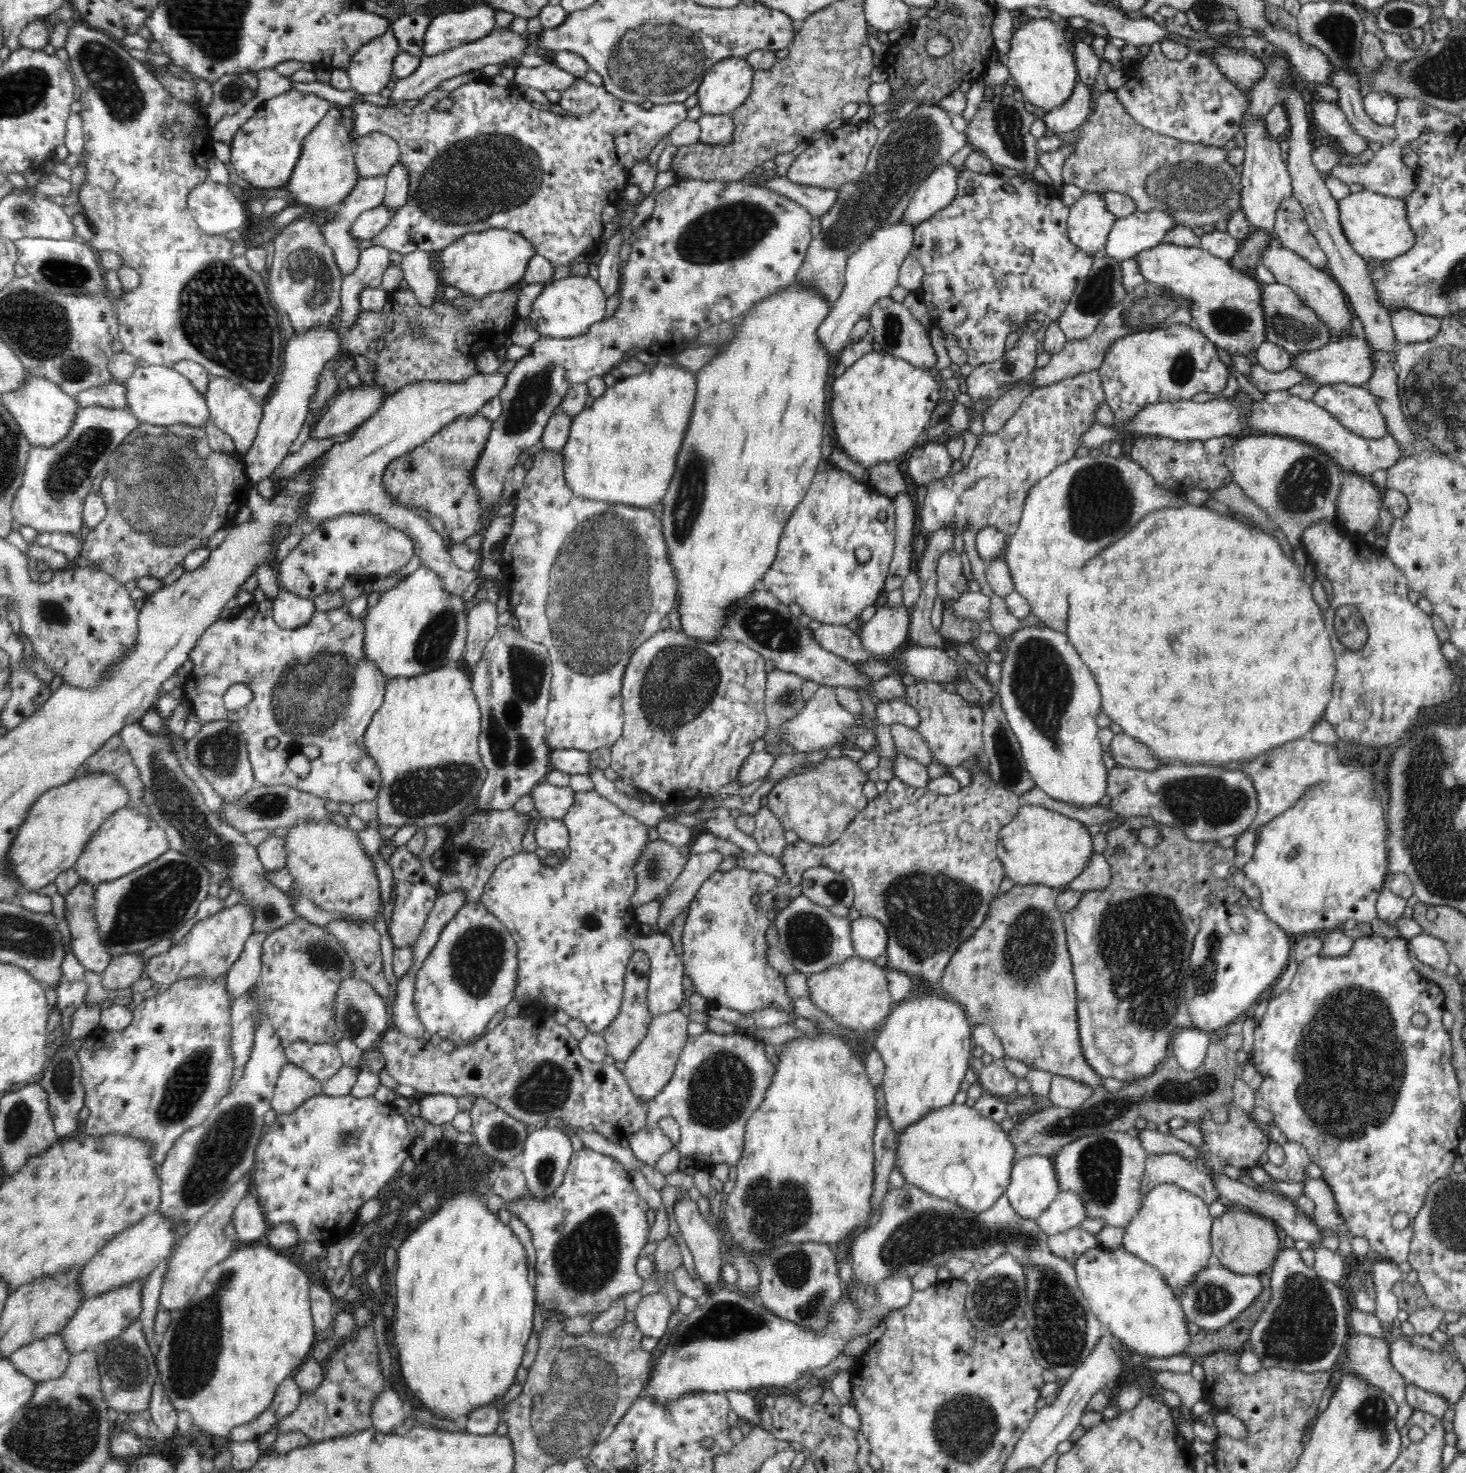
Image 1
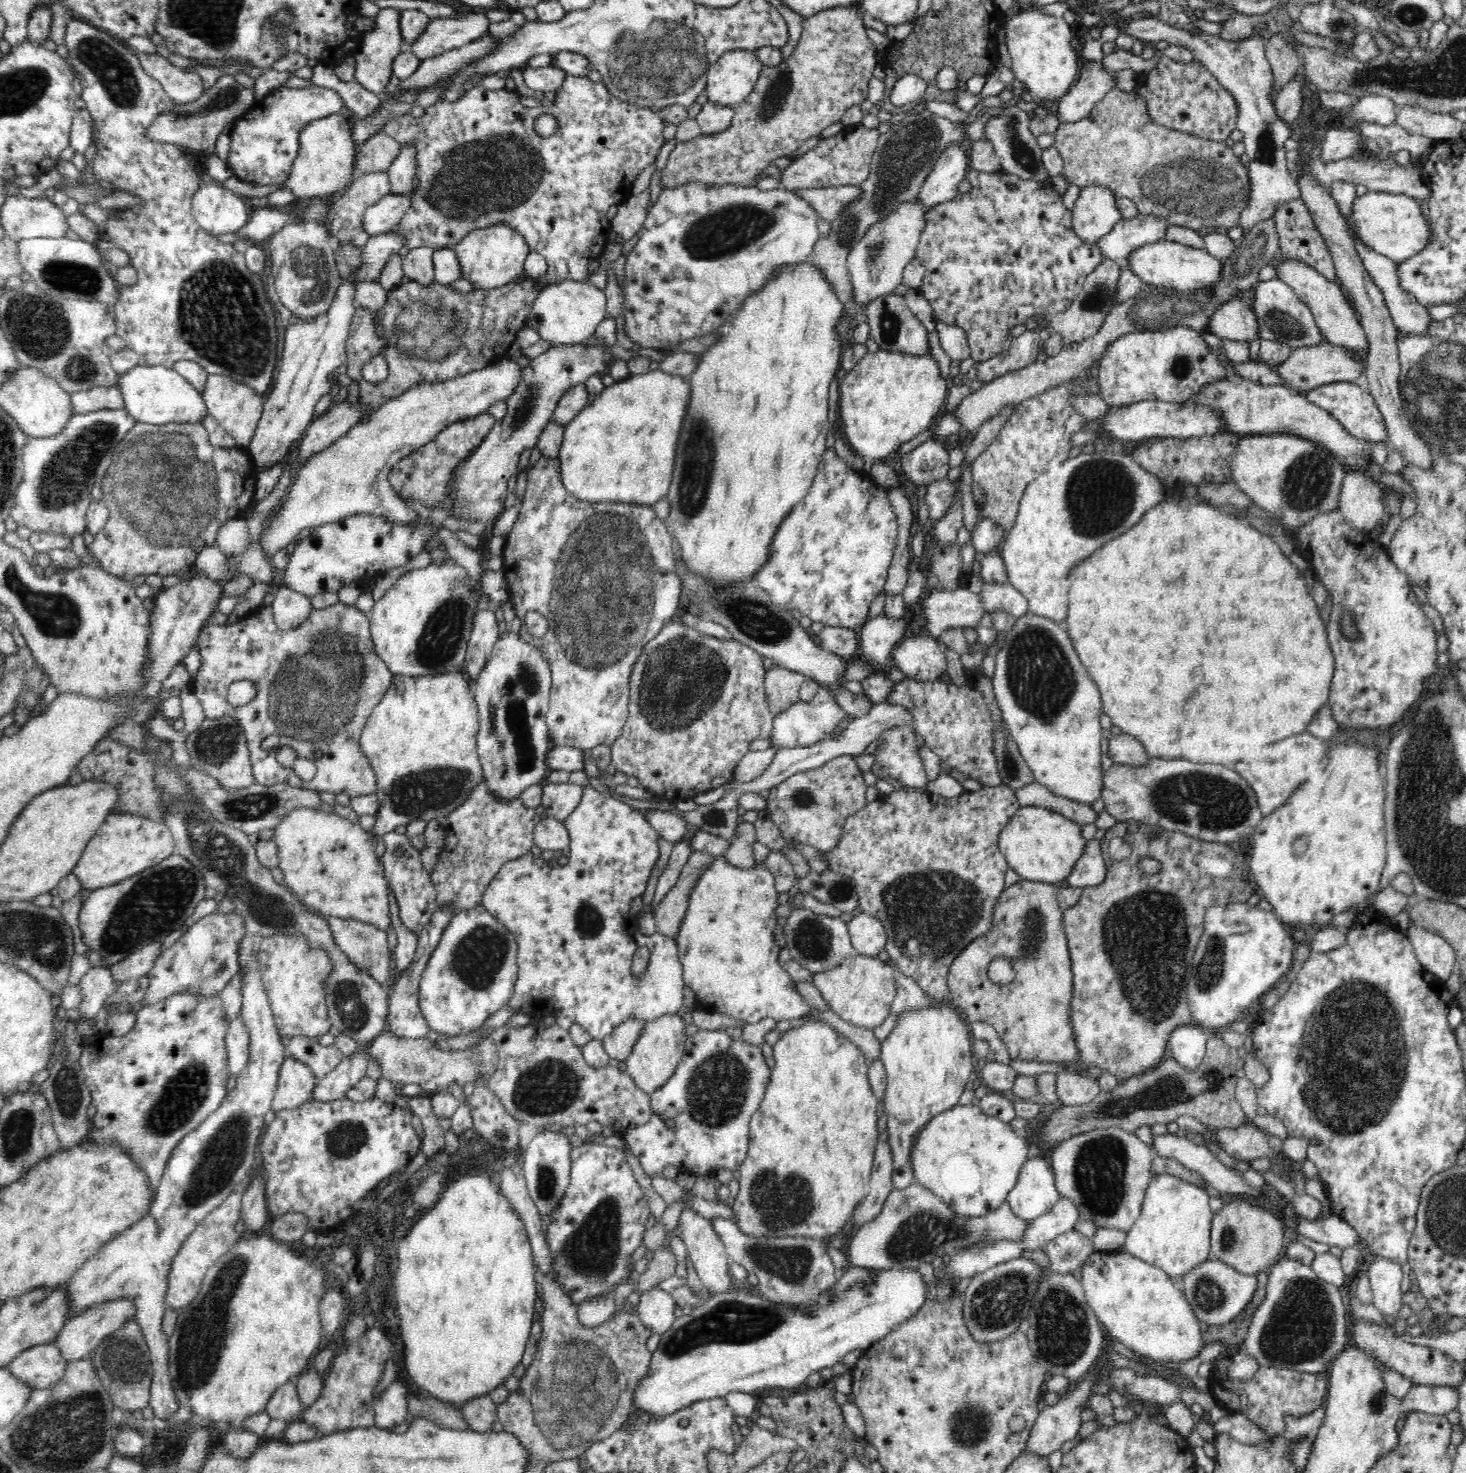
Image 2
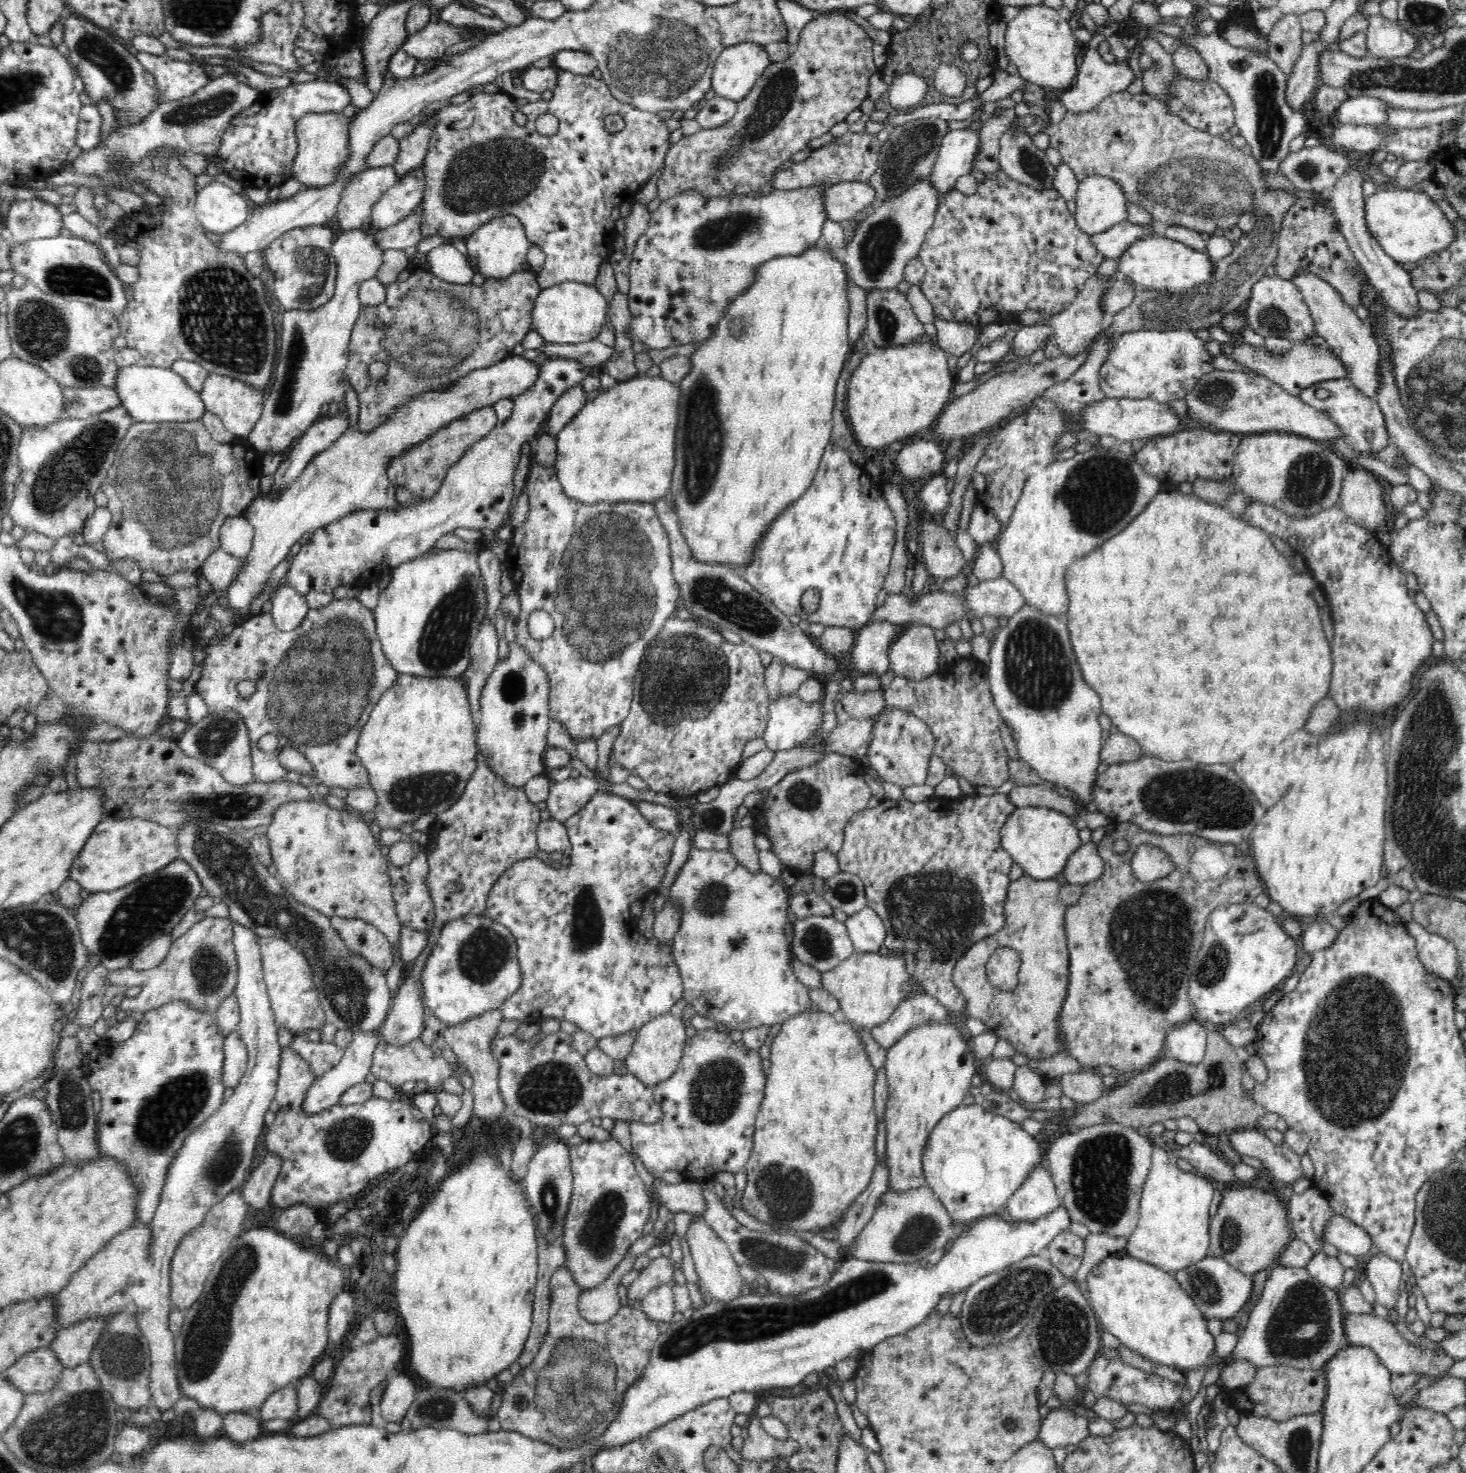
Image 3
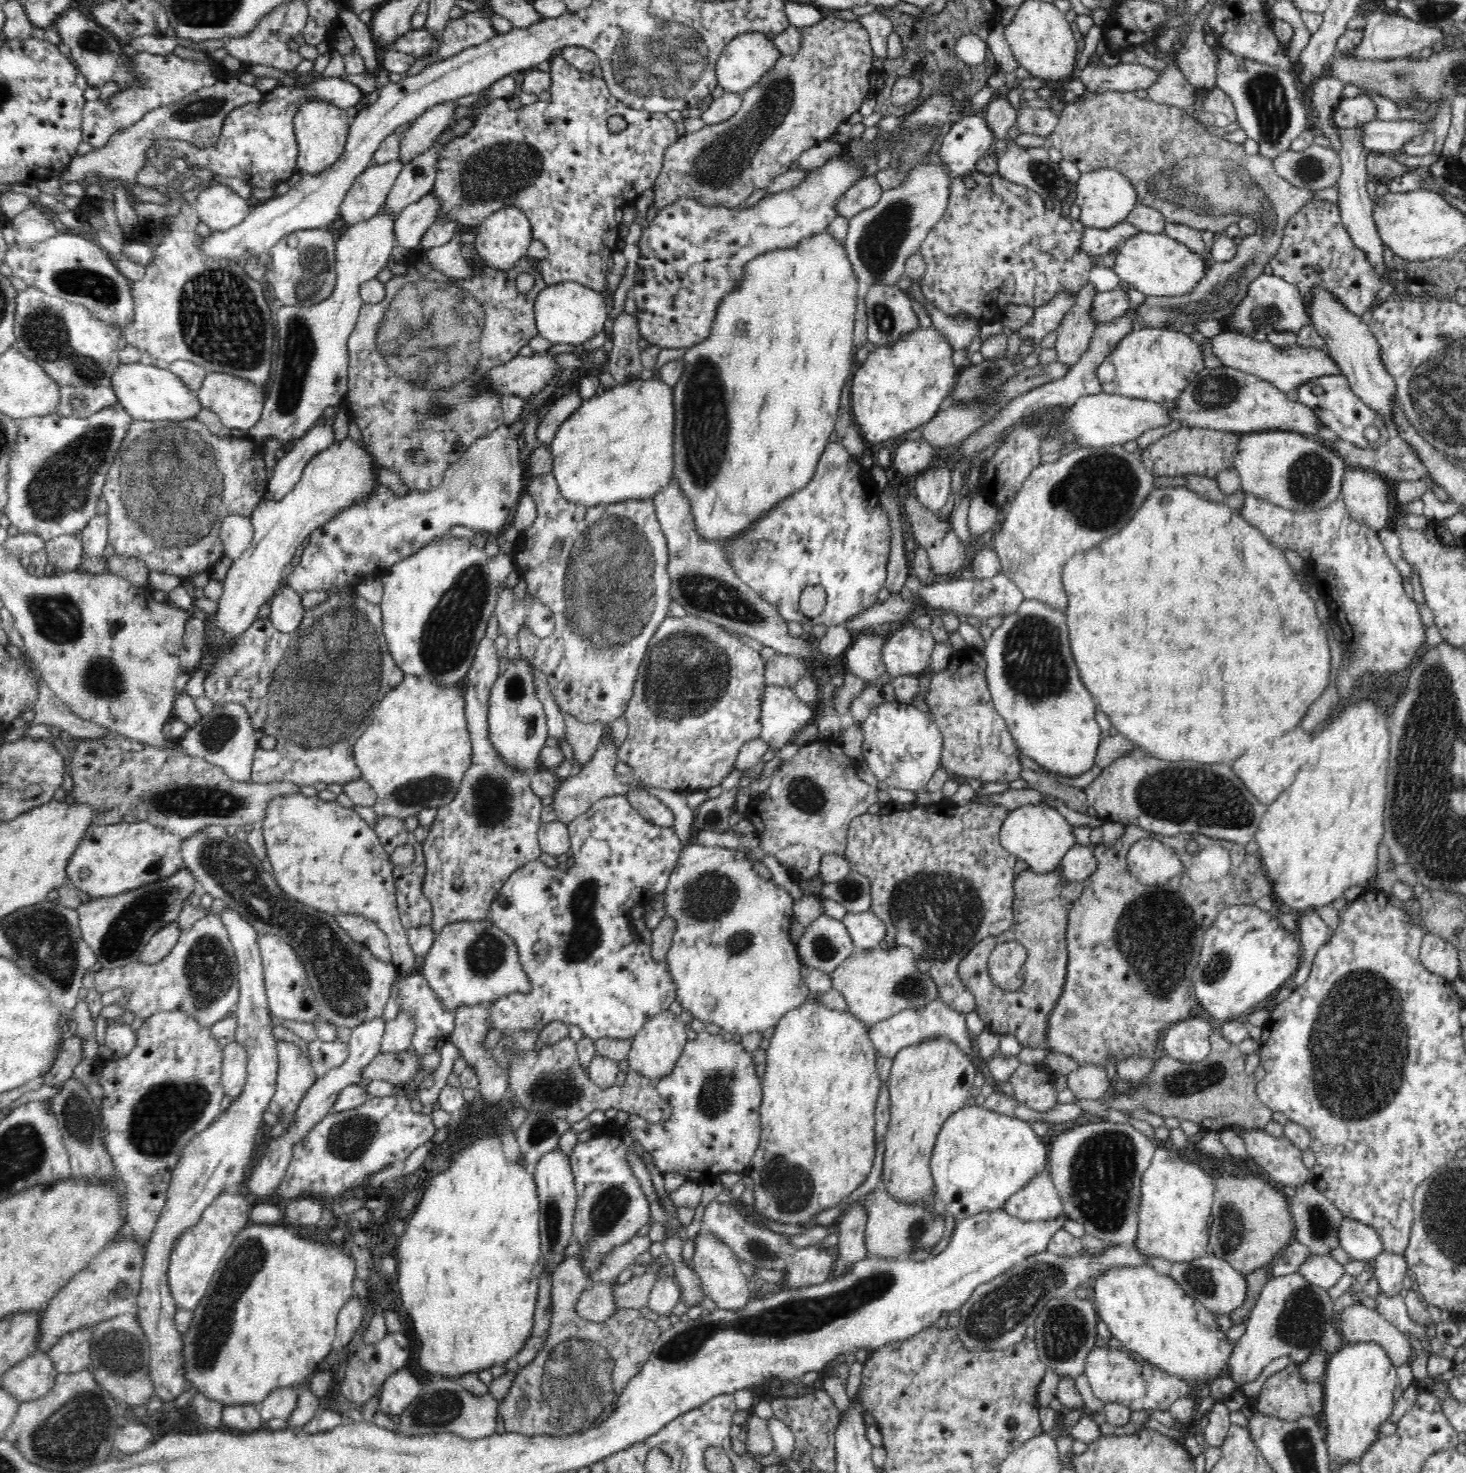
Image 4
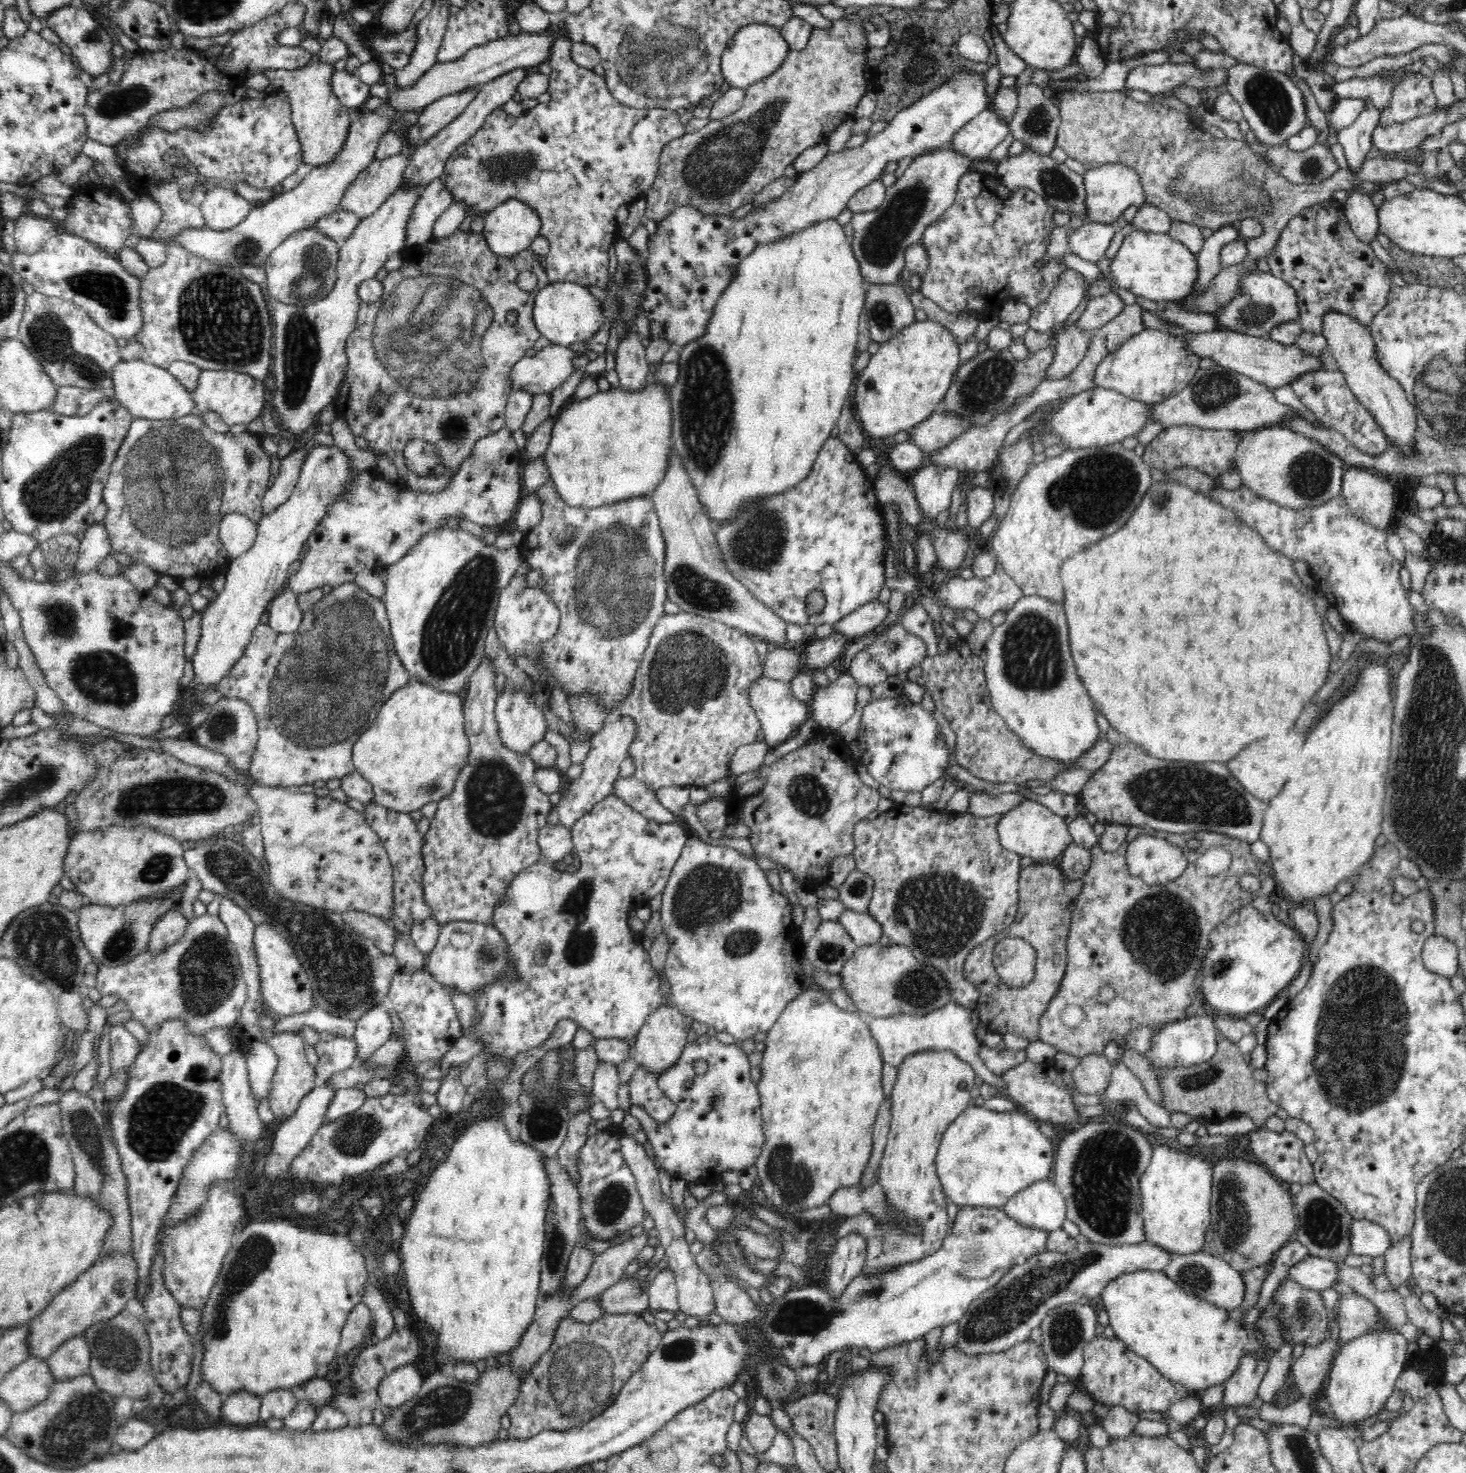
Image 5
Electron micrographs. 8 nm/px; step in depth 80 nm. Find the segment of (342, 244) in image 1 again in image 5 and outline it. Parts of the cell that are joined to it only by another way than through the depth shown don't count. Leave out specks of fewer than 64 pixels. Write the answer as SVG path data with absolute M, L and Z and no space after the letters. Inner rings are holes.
M406 152L382 160L375 158L346 189L339 207L358 215L360 220L374 214L402 183L408 160Z

